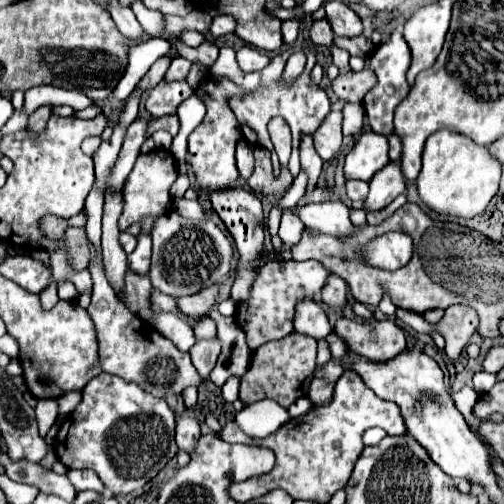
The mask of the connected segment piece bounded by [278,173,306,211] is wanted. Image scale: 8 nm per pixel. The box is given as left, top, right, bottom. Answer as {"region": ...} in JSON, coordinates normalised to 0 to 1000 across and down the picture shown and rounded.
{"region":[[[595,343],[595,347],[583,355],[579,371],[567,379],[567,387],[552,399],[552,415],[556,415],[556,419],[579,415],[579,411],[595,399],[595,391],[603,387],[603,379],[607,379],[607,347]]]}

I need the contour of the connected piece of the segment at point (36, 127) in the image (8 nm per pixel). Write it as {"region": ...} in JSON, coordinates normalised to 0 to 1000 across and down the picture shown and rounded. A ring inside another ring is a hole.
{"region":[[[83,208],[83,212],[75,212],[63,228],[60,228],[60,240],[56,240],[56,260],[79,260],[79,256],[87,256],[91,252],[91,240],[95,240],[95,232],[99,232],[99,224],[103,224],[103,212],[99,208]]]}

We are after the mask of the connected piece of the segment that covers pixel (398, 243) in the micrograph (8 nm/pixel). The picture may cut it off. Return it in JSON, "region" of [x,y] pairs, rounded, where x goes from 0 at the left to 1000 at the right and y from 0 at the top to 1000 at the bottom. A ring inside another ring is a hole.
{"region":[[[766,462],[718,494],[718,514],[754,534],[794,534],[817,510],[817,474],[802,462]]]}

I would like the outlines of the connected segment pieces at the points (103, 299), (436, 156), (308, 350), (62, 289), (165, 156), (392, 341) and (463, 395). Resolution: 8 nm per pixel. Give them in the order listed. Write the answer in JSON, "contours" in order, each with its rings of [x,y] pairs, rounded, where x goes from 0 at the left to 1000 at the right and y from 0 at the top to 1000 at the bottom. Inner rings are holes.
{"contours":[[[[190,518],[190,526],[179,526],[179,542],[187,554],[187,581],[183,601],[175,609],[175,625],[190,649],[190,673],[194,673],[194,712],[198,732],[222,744],[234,744],[250,756],[274,760],[286,776],[325,788],[333,780],[345,780],[341,768],[349,768],[349,780],[377,764],[397,764],[401,752],[393,736],[385,732],[377,704],[349,692],[349,685],[317,665],[313,657],[294,653],[290,641],[282,641],[274,629],[266,629],[226,585],[226,573],[218,569],[202,518]]],[[[889,256],[865,260],[849,272],[837,304],[837,339],[825,355],[829,387],[849,415],[865,419],[869,427],[921,435],[944,431],[984,387],[988,359],[992,319],[984,319],[964,292],[944,292],[937,276],[913,264],[897,264]]],[[[579,661],[556,677],[536,677],[520,685],[512,696],[504,696],[496,732],[484,740],[476,760],[476,792],[488,804],[496,804],[532,788],[560,808],[575,808],[587,792],[611,780],[623,732],[627,732],[627,673]]],[[[111,558],[111,565],[115,565],[119,593],[131,593],[131,597],[151,597],[155,593],[155,577],[139,558]]],[[[306,296],[290,308],[278,308],[266,323],[262,343],[254,347],[254,355],[246,363],[246,375],[242,375],[246,419],[238,427],[238,458],[250,458],[270,438],[282,438],[282,454],[298,458],[298,446],[306,442],[306,435],[313,435],[317,427],[337,419],[337,407],[341,407],[337,371],[349,359],[349,351],[353,351],[349,319],[337,300]]],[[[675,629],[663,645],[663,661],[690,681],[698,700],[742,720],[762,720],[806,692],[802,657],[778,637],[710,641],[702,633]]],[[[921,768],[921,772],[905,776],[905,780],[897,780],[897,792],[901,792],[901,804],[909,808],[909,815],[921,823],[933,851],[944,855],[944,843],[956,839],[956,831],[940,831],[940,819],[937,819],[937,808],[940,808],[940,800],[948,792],[944,776],[937,768]]]]}

